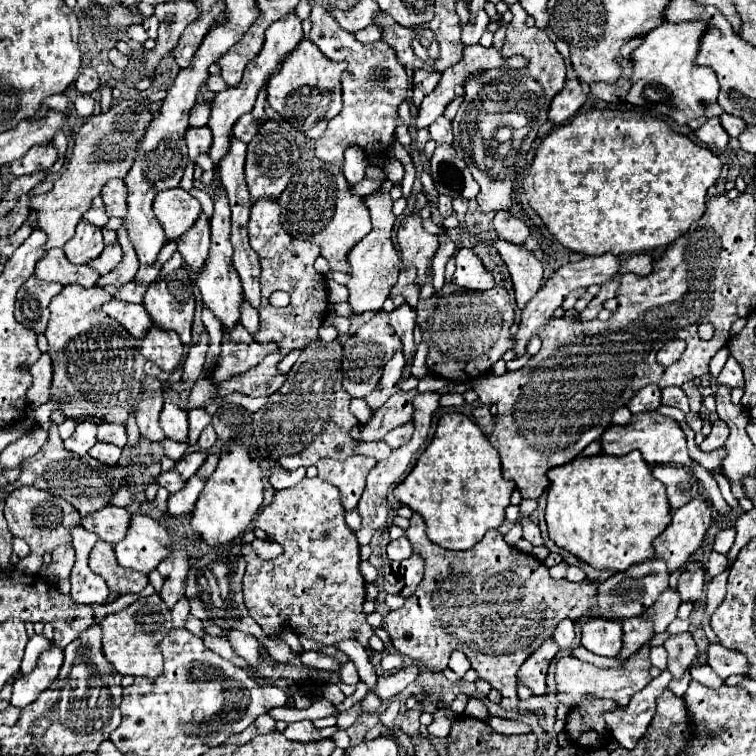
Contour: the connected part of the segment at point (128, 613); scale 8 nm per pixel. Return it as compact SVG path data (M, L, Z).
M157 594L139 598L121 612L105 616L99 626L103 632L103 640L101 640L103 654L119 674L145 676L145 678L155 678L157 674L161 674L163 656L159 654L157 644L173 626L171 626L171 612Z

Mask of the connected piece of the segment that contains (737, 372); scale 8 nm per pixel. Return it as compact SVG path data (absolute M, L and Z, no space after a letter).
M729 358L725 368L721 370L721 374L717 376L717 382L719 384L725 384L729 388L743 388L743 374L741 374L741 366L737 364L737 360Z

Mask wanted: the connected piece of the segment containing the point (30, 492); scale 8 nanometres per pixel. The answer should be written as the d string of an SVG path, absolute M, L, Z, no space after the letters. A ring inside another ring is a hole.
M21 486L17 490L13 490L7 496L7 504L5 504L5 518L9 522L9 530L15 538L23 538L29 546L31 546L31 554L27 558L23 558L15 568L21 572L29 572L29 574L37 574L39 566L41 566L41 556L43 552L51 552L55 546L59 544L67 544L71 542L71 534L69 528L77 526L81 522L81 514L63 498L53 496L45 490L37 490L33 486Z

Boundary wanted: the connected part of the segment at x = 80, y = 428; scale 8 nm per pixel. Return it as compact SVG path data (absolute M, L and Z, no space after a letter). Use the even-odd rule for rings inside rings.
M79 422L75 434L71 438L67 438L63 442L63 446L65 446L65 450L69 450L69 452L73 452L77 456L85 456L91 450L91 446L97 442L95 436L97 436L97 424Z

